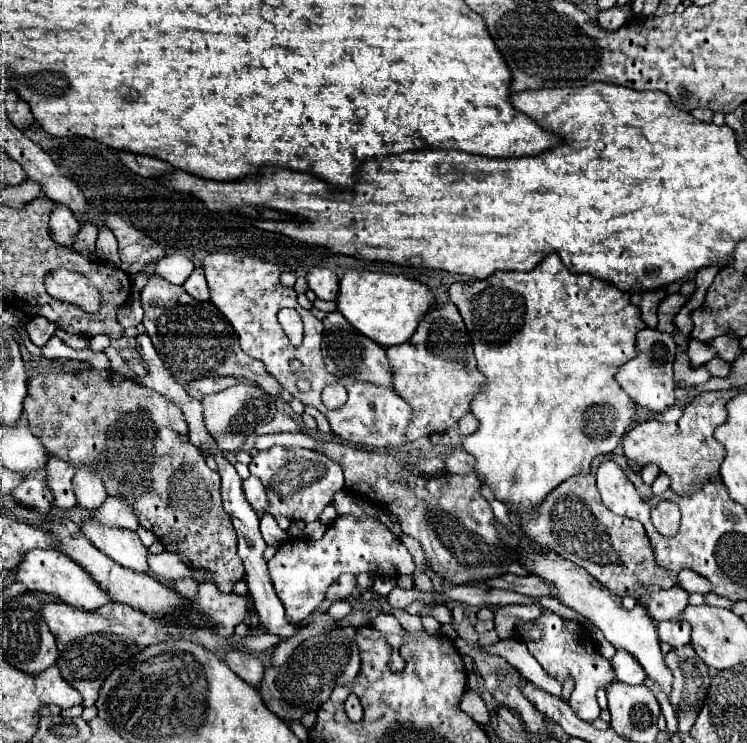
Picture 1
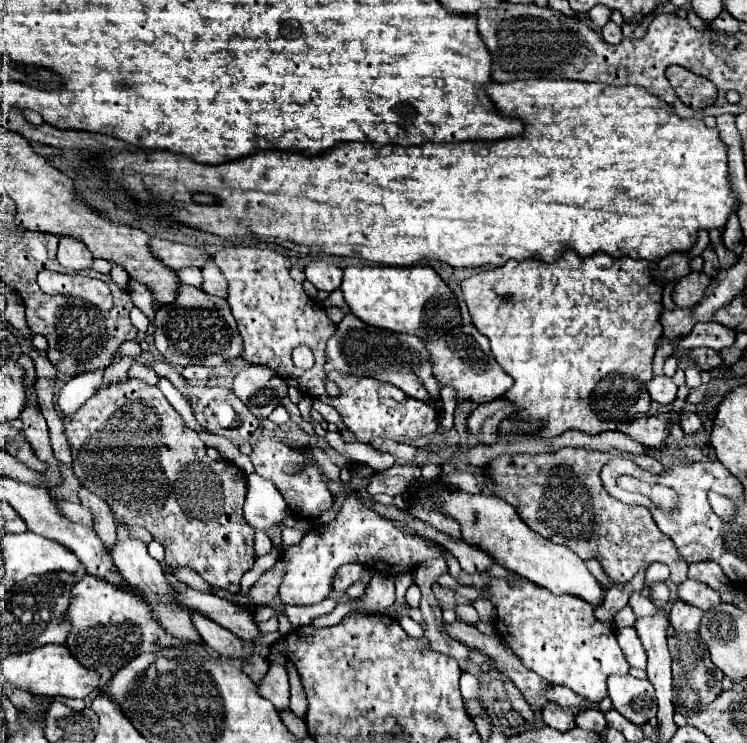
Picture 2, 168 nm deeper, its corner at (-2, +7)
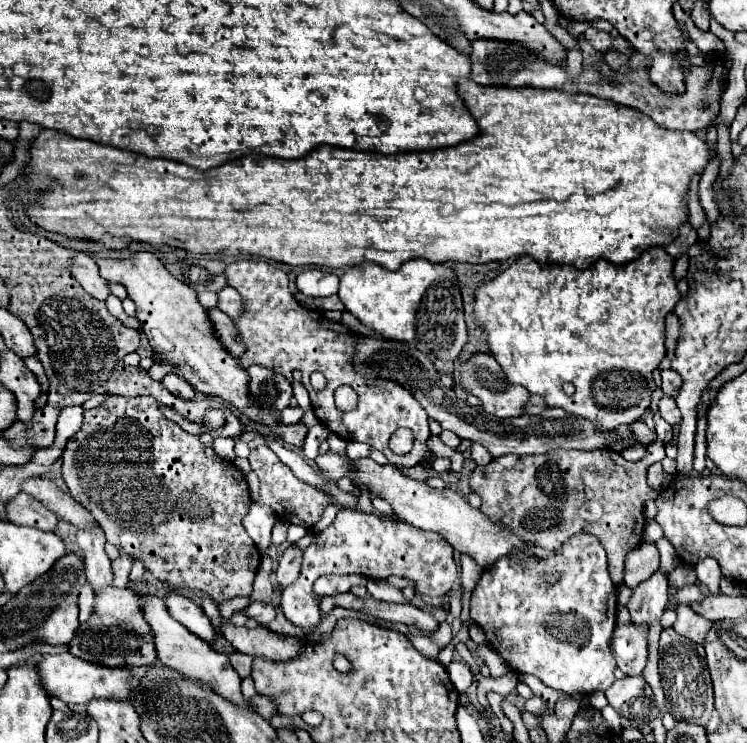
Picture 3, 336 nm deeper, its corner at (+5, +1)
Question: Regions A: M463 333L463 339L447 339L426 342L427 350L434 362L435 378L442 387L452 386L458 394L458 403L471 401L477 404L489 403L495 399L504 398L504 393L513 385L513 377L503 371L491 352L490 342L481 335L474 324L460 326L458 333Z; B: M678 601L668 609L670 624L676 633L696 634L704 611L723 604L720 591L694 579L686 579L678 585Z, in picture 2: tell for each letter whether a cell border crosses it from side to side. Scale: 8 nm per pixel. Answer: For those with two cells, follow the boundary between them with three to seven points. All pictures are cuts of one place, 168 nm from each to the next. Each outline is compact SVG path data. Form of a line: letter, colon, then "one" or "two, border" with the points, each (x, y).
A: one
B: two, border (679, 600), (693, 604), (703, 611)

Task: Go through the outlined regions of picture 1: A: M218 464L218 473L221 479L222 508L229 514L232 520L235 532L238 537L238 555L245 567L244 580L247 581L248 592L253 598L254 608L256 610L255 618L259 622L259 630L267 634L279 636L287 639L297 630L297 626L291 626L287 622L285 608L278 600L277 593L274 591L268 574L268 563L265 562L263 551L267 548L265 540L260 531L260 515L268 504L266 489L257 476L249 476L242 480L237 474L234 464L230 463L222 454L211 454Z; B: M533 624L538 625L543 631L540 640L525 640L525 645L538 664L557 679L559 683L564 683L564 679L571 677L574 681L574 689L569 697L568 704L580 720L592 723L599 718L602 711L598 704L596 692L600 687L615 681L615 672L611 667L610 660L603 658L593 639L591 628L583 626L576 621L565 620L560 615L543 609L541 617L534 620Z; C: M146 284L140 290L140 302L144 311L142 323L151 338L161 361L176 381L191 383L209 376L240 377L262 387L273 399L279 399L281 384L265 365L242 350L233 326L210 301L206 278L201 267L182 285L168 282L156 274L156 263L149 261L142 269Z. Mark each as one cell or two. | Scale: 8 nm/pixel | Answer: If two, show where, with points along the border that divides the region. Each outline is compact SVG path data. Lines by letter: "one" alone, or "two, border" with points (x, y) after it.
A: two, border (242, 480), (241, 487), (244, 496), (259, 515)
B: one
C: two, border (182, 285), (194, 299), (209, 301)

